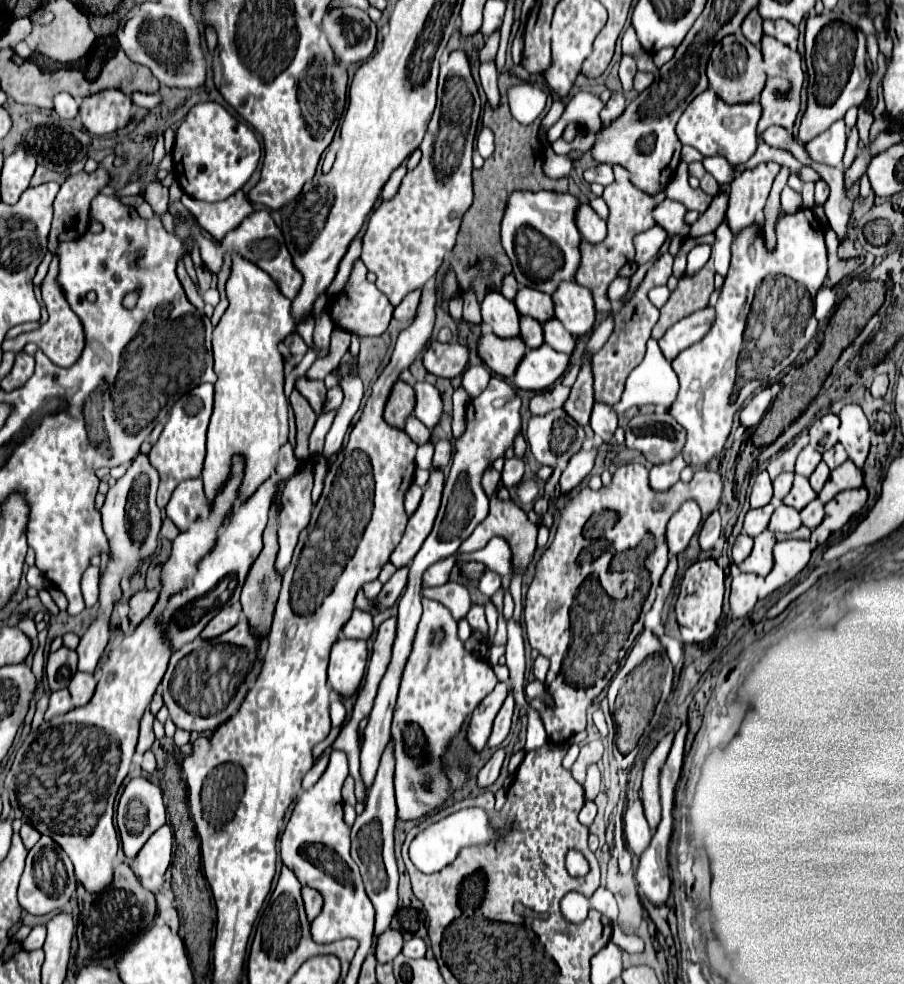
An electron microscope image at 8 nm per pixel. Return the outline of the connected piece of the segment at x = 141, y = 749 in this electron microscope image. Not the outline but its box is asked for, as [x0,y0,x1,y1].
[136,711,154,755]

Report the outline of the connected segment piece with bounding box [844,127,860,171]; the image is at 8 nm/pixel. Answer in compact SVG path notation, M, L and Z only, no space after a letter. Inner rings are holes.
M852 127L852 131L848 133L848 145L846 145L846 153L844 153L844 171L848 171L848 167L852 165L852 159L856 159L858 153L860 153L858 131L856 131L856 127Z

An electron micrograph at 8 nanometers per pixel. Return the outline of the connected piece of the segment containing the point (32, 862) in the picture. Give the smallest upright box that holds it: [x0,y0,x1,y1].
[18,835,76,915]

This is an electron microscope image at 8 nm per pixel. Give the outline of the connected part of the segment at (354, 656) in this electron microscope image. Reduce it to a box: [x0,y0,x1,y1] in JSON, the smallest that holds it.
[328,637,368,697]

